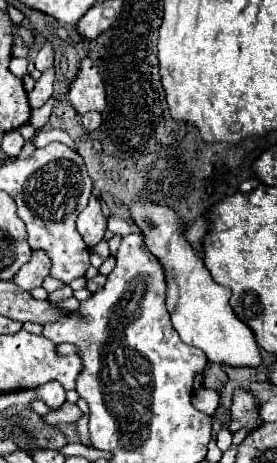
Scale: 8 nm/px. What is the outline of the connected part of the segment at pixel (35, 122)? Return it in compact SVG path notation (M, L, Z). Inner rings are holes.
M51 97L41 109L33 109L33 113L31 113L31 121L29 121L29 123L31 123L35 129L41 129L41 127L49 121L49 115L51 115L53 107L55 107L55 99Z

